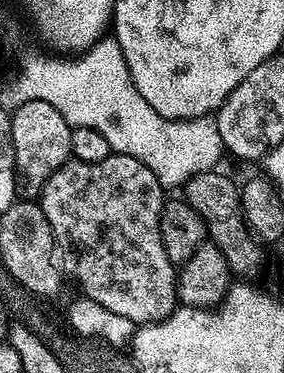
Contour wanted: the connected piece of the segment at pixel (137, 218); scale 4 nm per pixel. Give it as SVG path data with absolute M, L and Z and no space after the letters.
M115 154L102 158L102 162L69 158L46 182L38 203L46 214L46 222L50 222L57 249L72 255L72 272L85 297L128 318L136 326L159 324L176 311L178 268L170 262L170 258L166 258L166 246L162 246L160 233L160 215L166 203L166 189L152 171L138 162L138 158Z

